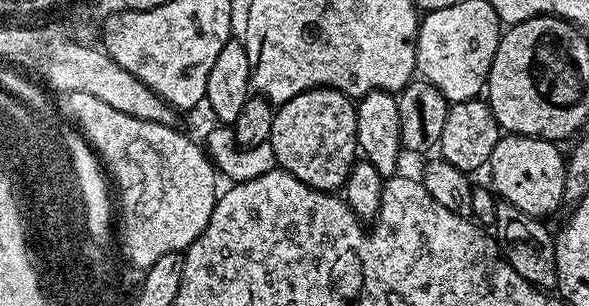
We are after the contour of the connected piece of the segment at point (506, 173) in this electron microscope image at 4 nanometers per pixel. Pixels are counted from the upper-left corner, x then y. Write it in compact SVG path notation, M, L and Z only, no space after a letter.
M504 134L493 149L489 164L498 198L504 203L517 205L517 209L536 217L547 217L550 211L561 207L565 185L565 155L555 147L558 146L550 139Z

